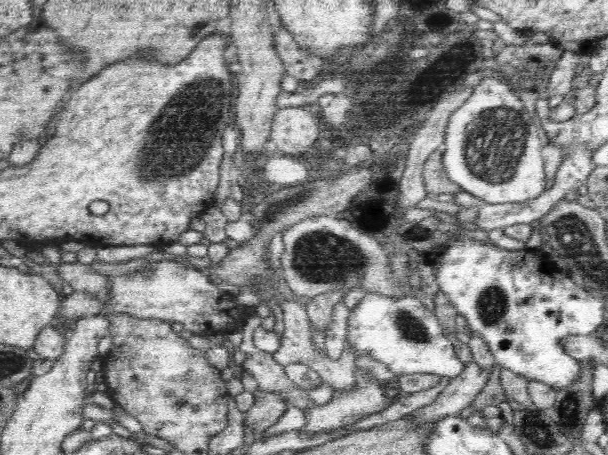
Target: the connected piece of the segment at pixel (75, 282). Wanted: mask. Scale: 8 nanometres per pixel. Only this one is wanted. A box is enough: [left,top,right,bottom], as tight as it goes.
[54,263,110,303]

